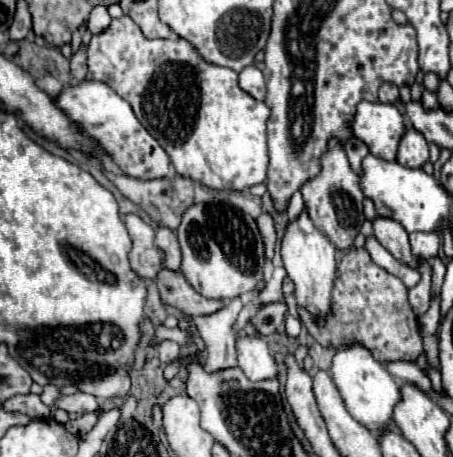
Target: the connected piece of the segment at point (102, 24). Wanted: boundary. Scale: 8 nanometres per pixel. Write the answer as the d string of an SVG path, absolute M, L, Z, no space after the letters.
M94 7L94 11L90 11L90 19L92 21L92 33L100 33L110 25L110 15L106 7Z

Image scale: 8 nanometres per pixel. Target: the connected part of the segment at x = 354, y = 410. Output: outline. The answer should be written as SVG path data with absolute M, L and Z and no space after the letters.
M350 343L346 347L340 347L332 357L330 373L346 403L346 409L354 419L358 419L372 433L388 427L388 423L392 421L392 409L400 401L398 383L388 373L388 369L372 357L372 353L364 345Z

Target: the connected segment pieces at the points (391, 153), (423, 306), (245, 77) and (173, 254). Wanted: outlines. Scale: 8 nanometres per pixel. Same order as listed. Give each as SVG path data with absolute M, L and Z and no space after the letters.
M362 101L352 119L352 135L366 143L372 155L394 161L406 127L400 111L390 103Z
M423 260L418 271L421 274L420 283L410 289L408 297L414 311L426 311L431 299L432 267L427 260Z
M248 65L242 69L240 73L240 87L250 93L254 99L264 101L266 97L266 83L264 83L264 75L256 65Z
M156 227L154 241L156 241L156 247L164 253L164 265L168 269L178 269L182 255L180 255L176 233L170 231L168 227Z

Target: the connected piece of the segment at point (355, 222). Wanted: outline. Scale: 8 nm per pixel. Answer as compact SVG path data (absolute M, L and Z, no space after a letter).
M330 139L326 155L322 155L320 159L320 173L302 185L302 195L316 227L322 229L332 239L336 249L350 249L354 237L360 233L360 227L364 223L364 209L362 209L364 193L360 187L360 177L352 171L346 159L344 145L338 143L338 139Z

